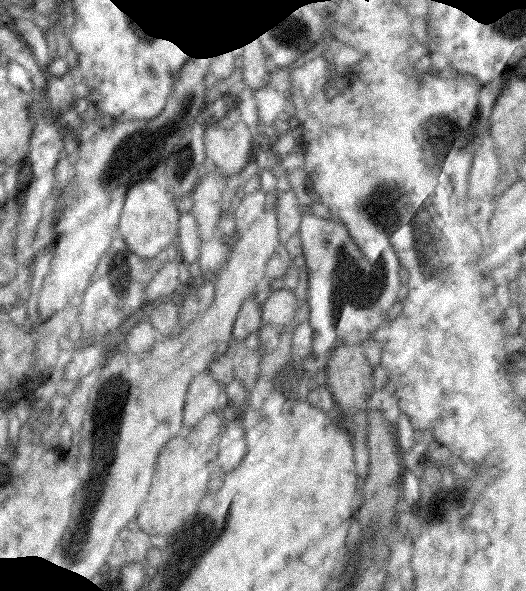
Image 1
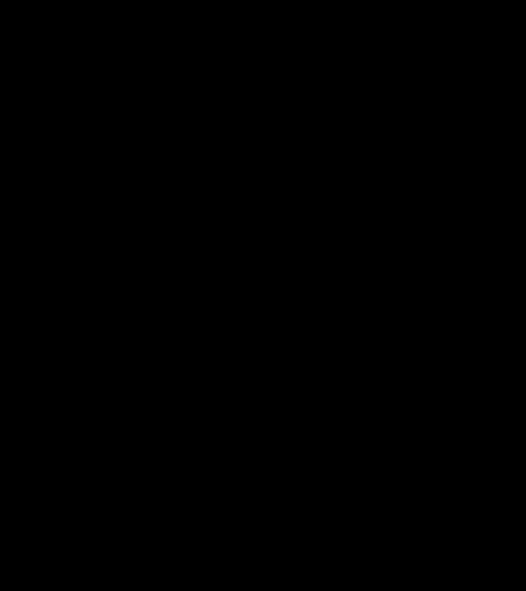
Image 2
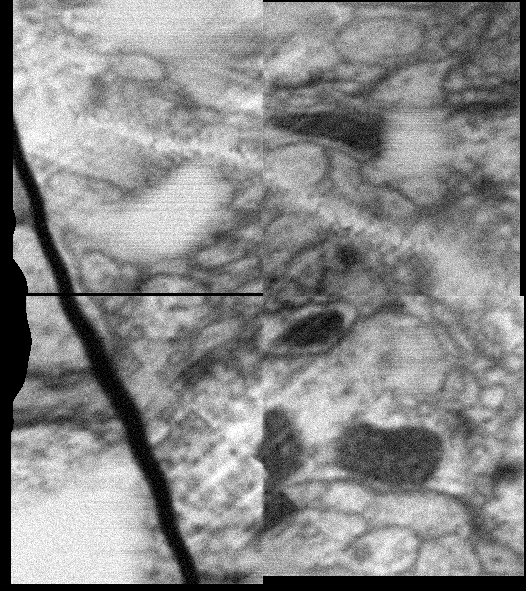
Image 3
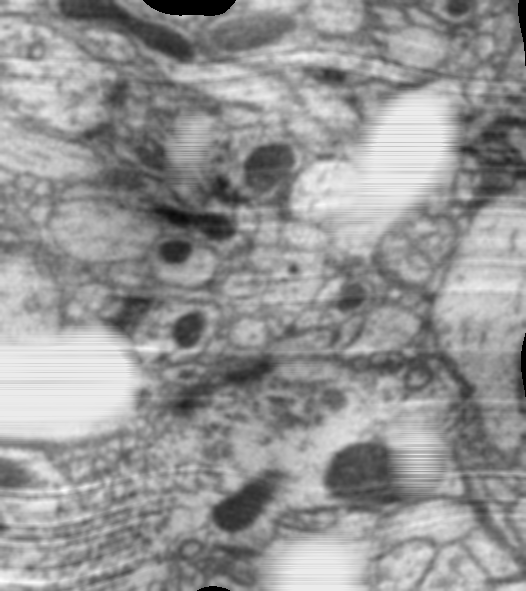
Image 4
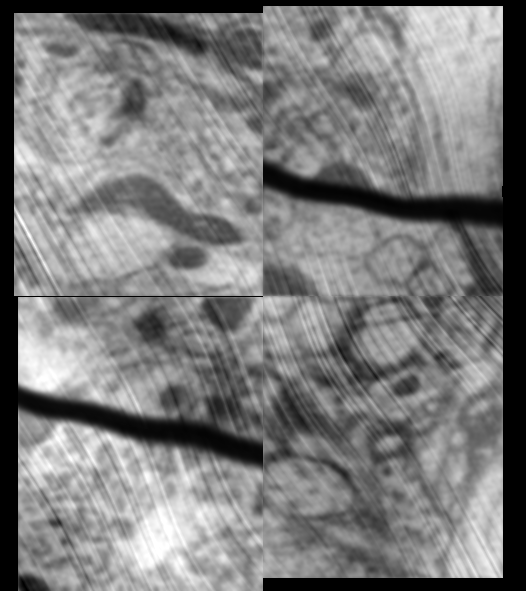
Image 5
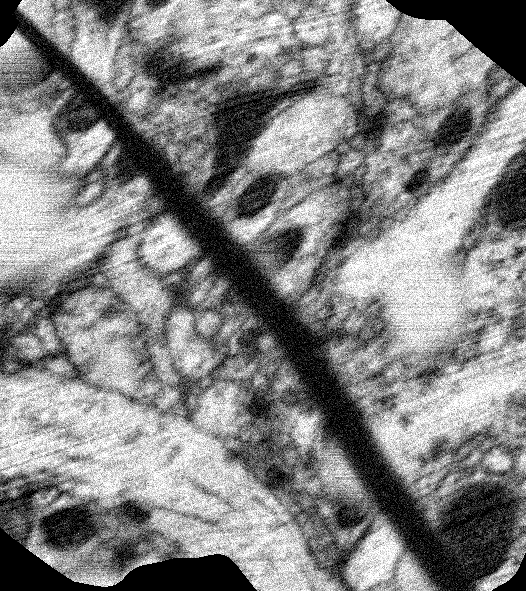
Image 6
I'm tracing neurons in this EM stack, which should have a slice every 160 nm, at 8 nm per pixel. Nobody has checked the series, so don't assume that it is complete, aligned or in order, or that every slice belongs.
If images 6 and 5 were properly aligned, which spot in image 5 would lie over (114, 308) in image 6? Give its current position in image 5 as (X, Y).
(385, 487)

